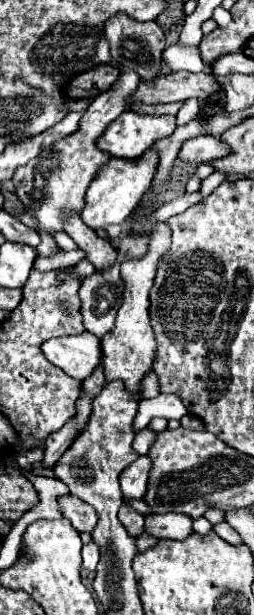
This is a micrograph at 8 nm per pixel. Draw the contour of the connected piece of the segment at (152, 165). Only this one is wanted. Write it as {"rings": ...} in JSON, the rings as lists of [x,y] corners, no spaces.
{"rings":[[[156,153],[144,155],[138,163],[130,163],[130,161],[112,157],[110,163],[106,167],[102,167],[102,171],[98,171],[98,175],[94,177],[94,181],[88,187],[86,207],[82,211],[84,223],[94,231],[106,229],[110,225],[122,225],[128,219],[128,215],[134,211],[134,207],[140,203],[144,191],[150,187],[150,181],[156,171],[156,163],[158,163]]]}

